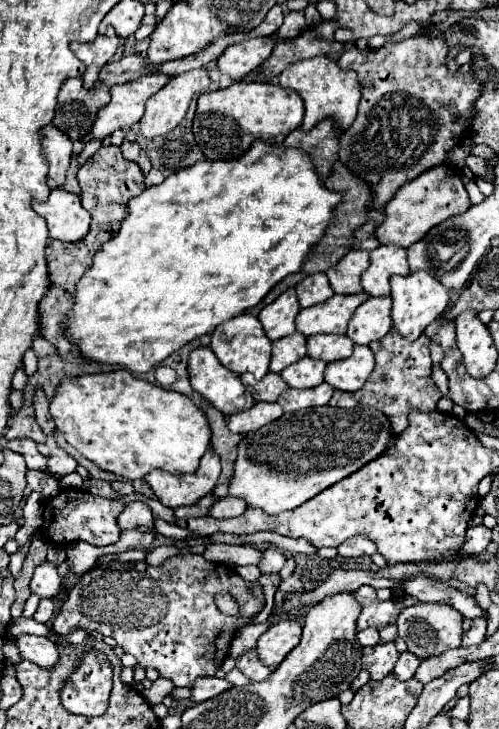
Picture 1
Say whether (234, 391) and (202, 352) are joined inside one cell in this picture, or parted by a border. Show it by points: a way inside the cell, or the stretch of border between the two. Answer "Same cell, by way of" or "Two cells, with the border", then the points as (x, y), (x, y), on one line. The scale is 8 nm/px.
Same cell, by way of (208, 360)

